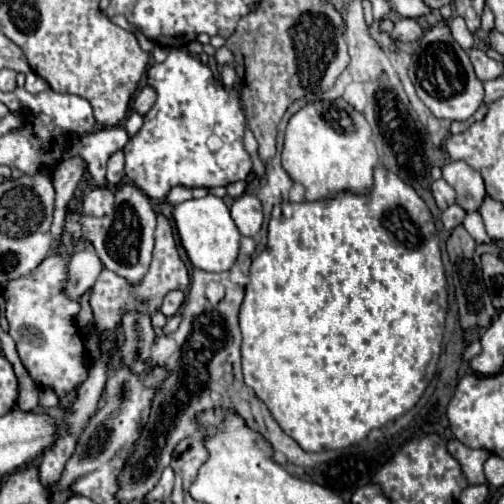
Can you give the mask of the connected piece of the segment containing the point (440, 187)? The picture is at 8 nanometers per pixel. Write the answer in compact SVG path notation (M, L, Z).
M442 178L432 184L432 194L434 194L436 204L438 204L440 210L446 210L446 208L452 206L454 200L456 200L456 192L452 192L452 186L446 184Z

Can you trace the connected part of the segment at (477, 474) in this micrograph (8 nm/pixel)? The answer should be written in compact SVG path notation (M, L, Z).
M450 440L448 452L458 460L458 464L462 466L462 472L470 484L486 484L484 462L488 460L488 456L492 456L488 450L484 450L484 448L474 450L474 448L464 446L460 440Z

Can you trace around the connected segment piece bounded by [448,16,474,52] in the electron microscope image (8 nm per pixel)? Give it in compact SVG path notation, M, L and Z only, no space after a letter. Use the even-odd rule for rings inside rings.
M456 16L456 18L452 18L452 20L448 22L448 26L450 26L450 30L452 30L454 40L468 52L468 50L474 46L474 36L472 36L472 32L468 32L464 20L460 20L460 16Z

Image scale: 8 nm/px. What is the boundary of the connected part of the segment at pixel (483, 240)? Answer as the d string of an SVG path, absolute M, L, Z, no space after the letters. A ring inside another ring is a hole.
M478 212L466 214L466 218L464 218L464 224L462 224L462 226L464 226L464 228L466 228L466 232L474 238L474 242L476 242L476 244L492 244L490 236L488 236L488 234L486 234L486 230L484 230L482 216L480 216Z

